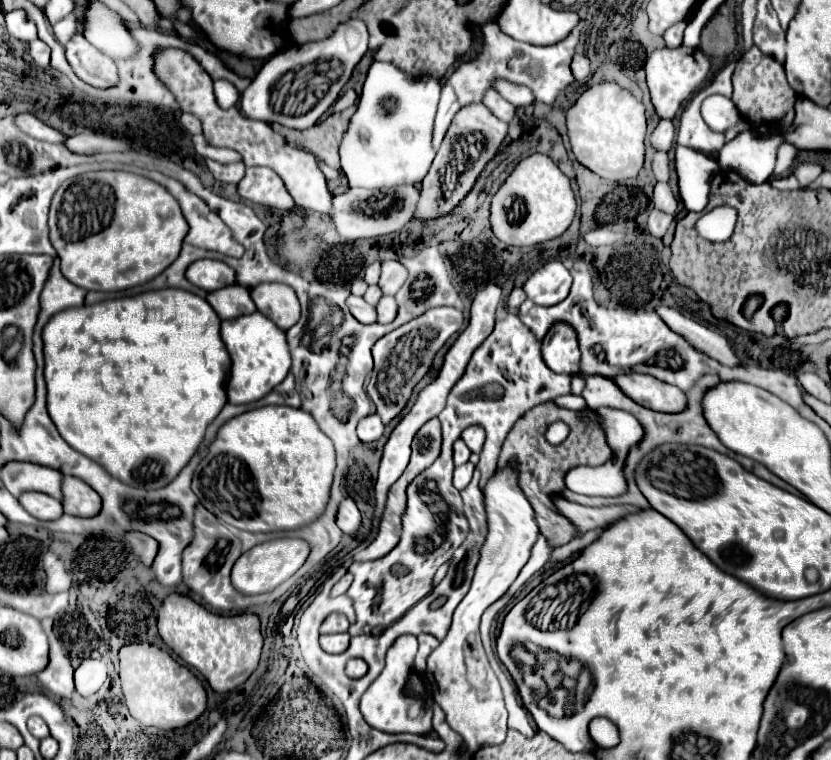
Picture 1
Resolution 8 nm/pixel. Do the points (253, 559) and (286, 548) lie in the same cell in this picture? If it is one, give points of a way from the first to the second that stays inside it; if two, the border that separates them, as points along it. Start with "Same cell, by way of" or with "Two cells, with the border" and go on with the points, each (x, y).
Same cell, by way of (269, 551)

